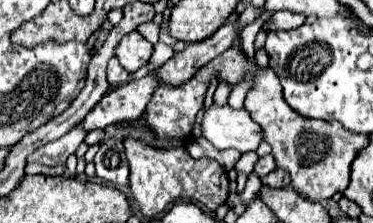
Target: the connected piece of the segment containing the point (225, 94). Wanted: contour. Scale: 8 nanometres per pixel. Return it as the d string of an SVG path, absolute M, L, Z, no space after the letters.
M220 81L214 93L214 102L218 105L224 105L228 101L232 86L225 81Z

